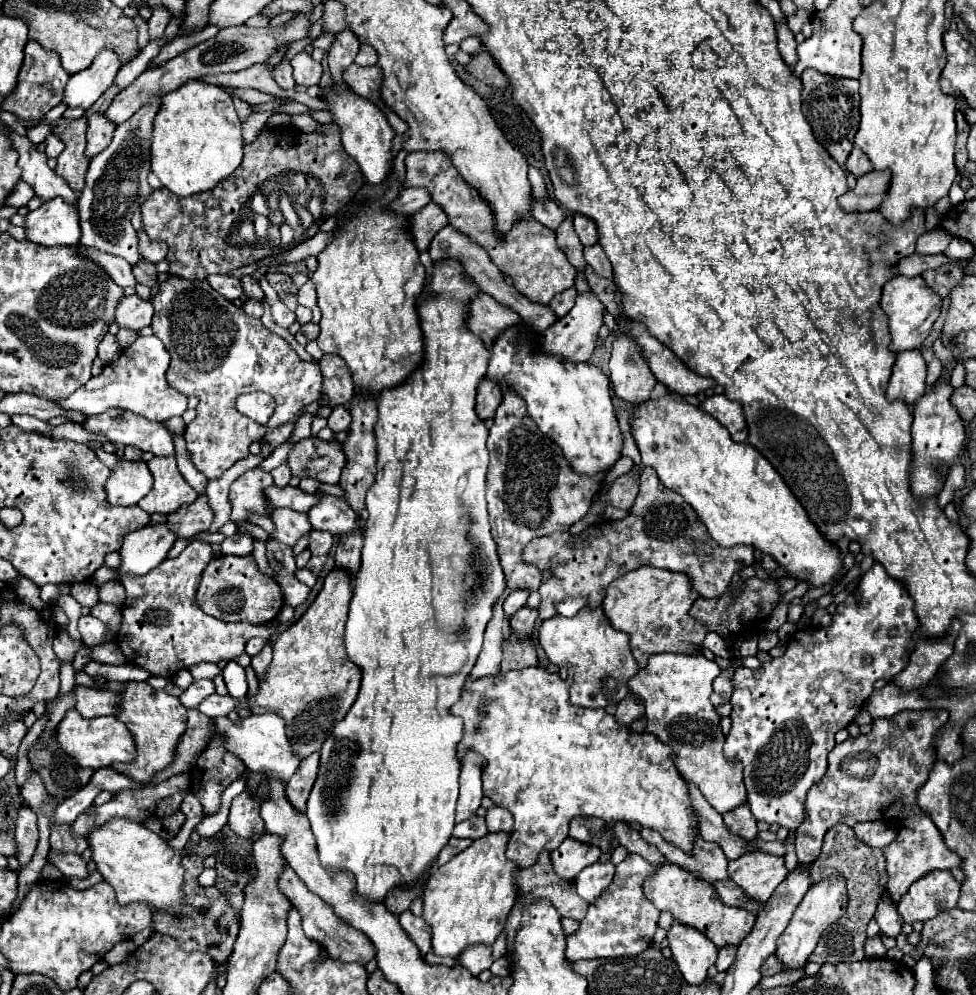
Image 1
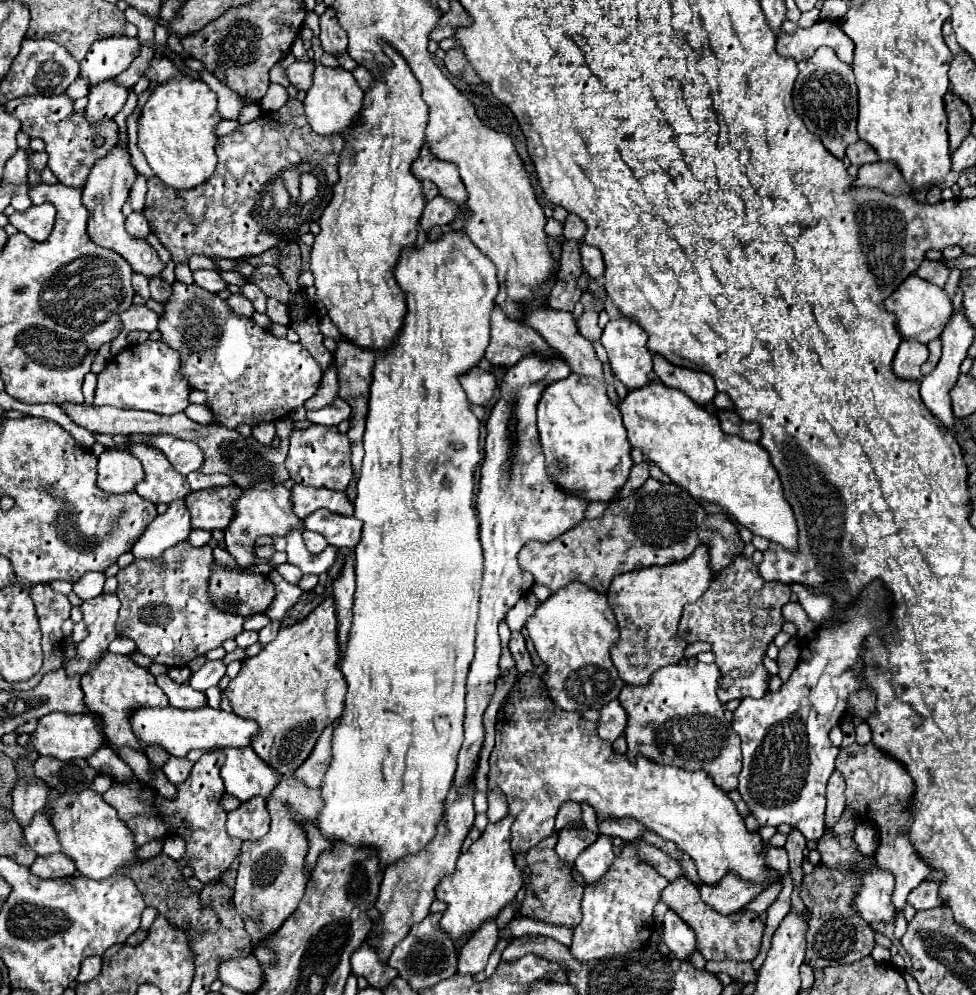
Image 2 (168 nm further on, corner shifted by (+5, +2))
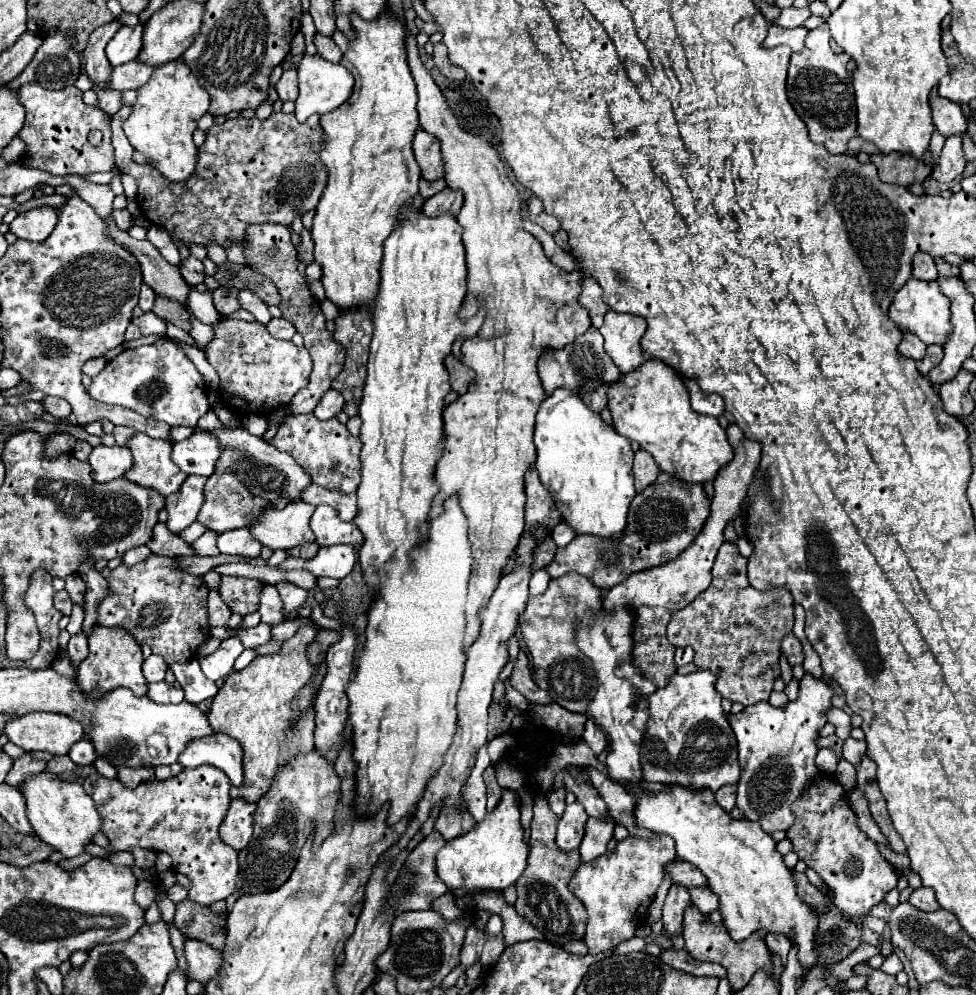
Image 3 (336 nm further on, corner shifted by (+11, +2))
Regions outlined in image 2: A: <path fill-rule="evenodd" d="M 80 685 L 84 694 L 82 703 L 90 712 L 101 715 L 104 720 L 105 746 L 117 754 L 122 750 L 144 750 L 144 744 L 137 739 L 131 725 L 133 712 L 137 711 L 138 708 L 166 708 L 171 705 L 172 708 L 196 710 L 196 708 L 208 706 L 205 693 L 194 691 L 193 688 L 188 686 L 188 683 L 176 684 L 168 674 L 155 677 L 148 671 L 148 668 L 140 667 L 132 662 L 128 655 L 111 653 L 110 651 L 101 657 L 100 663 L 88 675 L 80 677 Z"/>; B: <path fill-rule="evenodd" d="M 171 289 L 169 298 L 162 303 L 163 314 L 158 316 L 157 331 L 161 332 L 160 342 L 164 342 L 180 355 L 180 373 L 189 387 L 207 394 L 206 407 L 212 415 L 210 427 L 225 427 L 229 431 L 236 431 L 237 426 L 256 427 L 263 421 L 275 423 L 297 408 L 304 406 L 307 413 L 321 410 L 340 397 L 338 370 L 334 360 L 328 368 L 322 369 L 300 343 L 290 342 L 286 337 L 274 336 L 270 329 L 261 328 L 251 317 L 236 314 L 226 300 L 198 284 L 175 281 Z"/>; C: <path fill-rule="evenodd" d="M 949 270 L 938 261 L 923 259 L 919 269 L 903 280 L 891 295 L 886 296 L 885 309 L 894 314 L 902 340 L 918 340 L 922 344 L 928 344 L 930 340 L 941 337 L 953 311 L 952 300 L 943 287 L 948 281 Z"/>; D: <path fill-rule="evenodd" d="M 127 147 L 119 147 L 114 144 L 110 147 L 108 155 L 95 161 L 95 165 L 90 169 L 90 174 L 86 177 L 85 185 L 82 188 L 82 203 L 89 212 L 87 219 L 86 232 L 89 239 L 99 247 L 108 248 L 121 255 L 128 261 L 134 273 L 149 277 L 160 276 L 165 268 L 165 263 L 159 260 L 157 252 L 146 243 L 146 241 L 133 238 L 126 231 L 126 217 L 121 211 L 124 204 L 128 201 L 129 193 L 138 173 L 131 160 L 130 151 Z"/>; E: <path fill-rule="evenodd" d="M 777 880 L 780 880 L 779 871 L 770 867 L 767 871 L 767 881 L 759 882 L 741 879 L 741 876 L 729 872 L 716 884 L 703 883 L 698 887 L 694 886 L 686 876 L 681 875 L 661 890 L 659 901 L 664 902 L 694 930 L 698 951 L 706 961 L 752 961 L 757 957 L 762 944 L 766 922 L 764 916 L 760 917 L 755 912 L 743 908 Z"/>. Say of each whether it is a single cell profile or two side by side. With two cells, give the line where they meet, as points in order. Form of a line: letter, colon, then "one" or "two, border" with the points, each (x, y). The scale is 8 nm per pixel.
A: two, border (156, 677), (154, 679), (156, 685), (166, 696), (170, 704)
B: two, border (323, 369), (316, 389), (303, 403), (304, 405)
C: two, border (913, 273), (928, 281), (943, 288)
D: one
E: two, border (699, 887), (700, 897), (715, 910), (728, 914), (737, 909), (742, 909)

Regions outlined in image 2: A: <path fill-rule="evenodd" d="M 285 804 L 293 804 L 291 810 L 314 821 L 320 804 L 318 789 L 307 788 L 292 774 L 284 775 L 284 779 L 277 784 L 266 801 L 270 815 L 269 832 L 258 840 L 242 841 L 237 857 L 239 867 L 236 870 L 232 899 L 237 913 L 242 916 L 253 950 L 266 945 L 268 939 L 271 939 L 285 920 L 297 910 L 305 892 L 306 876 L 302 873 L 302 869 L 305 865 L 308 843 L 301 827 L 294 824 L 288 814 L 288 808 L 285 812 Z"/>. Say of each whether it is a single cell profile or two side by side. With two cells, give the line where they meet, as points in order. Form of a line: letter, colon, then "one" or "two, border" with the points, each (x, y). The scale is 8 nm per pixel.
A: one

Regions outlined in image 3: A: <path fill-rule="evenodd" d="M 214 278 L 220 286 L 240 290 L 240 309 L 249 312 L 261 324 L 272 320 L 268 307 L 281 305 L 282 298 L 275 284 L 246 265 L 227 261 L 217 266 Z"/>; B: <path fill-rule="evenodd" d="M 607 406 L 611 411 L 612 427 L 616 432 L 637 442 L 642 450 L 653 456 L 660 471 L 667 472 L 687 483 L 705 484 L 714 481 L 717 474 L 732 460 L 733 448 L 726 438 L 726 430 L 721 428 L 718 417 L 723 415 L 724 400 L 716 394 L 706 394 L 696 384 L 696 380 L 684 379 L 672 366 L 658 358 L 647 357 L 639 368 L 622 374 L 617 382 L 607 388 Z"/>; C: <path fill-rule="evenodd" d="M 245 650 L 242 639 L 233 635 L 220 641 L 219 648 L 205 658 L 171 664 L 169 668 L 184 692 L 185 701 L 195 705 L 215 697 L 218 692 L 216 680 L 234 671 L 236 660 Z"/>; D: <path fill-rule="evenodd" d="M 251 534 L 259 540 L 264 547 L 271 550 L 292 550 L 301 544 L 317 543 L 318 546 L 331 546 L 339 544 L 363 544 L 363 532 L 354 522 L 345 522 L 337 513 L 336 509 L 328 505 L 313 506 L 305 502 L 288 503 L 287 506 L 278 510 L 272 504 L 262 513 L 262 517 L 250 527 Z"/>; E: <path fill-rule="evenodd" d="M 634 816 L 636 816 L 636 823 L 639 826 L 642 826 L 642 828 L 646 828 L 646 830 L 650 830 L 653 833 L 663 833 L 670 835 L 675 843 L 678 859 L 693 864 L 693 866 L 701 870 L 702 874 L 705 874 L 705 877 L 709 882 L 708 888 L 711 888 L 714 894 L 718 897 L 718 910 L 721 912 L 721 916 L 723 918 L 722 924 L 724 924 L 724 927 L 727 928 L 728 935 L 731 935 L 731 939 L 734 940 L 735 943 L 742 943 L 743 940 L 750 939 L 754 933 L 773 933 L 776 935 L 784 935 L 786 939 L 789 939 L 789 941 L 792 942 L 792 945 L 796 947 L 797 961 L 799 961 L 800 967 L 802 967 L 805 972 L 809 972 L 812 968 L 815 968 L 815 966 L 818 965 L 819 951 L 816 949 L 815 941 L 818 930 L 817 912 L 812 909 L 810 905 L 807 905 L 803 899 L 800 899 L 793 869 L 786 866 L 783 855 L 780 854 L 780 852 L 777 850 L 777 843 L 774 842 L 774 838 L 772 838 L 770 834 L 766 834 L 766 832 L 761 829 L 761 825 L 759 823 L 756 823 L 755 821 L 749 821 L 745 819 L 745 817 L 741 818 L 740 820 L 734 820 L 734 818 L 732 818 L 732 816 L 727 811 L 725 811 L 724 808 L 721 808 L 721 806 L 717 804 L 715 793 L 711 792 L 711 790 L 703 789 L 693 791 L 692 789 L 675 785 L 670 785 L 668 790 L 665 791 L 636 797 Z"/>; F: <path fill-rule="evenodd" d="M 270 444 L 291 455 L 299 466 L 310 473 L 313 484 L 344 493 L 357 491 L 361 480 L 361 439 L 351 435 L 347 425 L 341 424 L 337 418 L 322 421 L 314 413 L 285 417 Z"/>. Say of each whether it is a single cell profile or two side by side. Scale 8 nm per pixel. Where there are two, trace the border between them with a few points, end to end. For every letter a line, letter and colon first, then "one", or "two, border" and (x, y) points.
A: two, border (240, 291), (243, 288), (250, 289), (268, 306)
B: two, border (684, 379), (690, 405), (699, 413), (717, 418)
C: two, border (198, 659), (197, 661), (202, 673), (214, 683)
D: two, border (316, 507), (309, 520), (316, 542)
E: one
F: one

